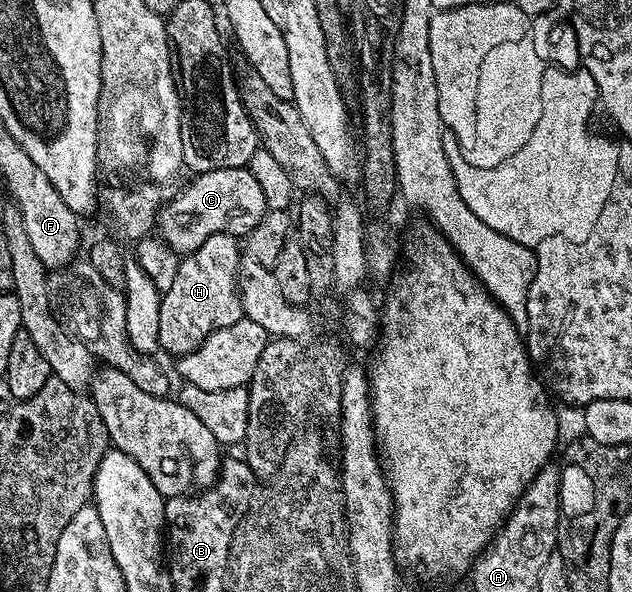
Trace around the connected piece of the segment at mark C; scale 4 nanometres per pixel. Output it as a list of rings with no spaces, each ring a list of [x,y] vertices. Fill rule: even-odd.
[[[249,167],[212,170],[193,179],[179,196],[171,195],[163,203],[157,218],[157,235],[177,254],[195,252],[212,234],[227,232],[229,236],[244,238],[268,211],[264,190],[260,190]]]

